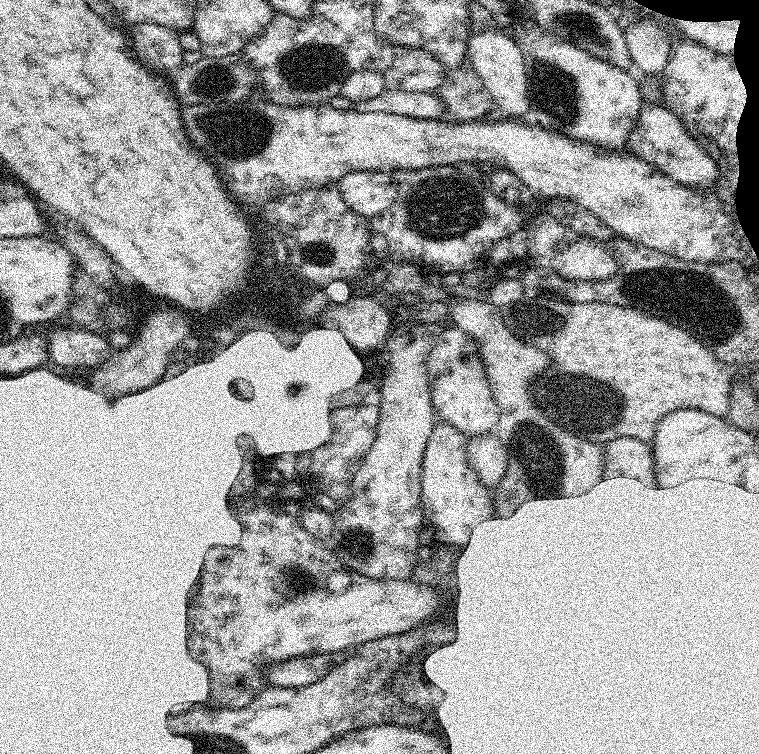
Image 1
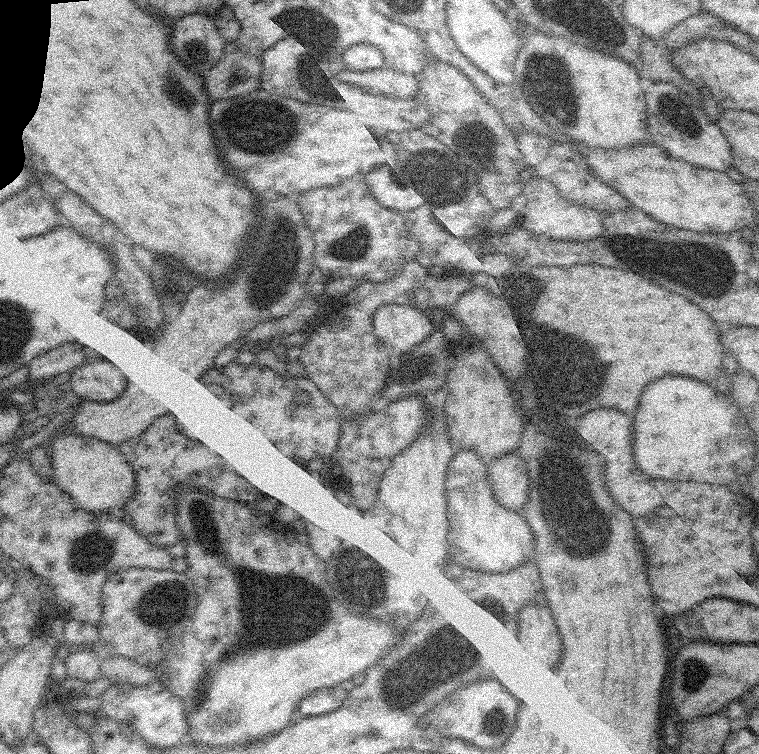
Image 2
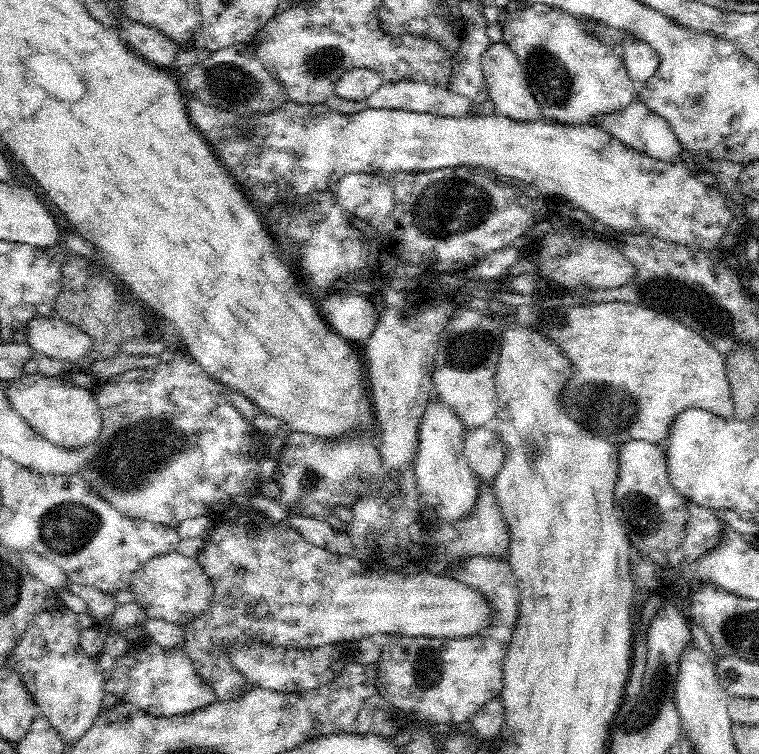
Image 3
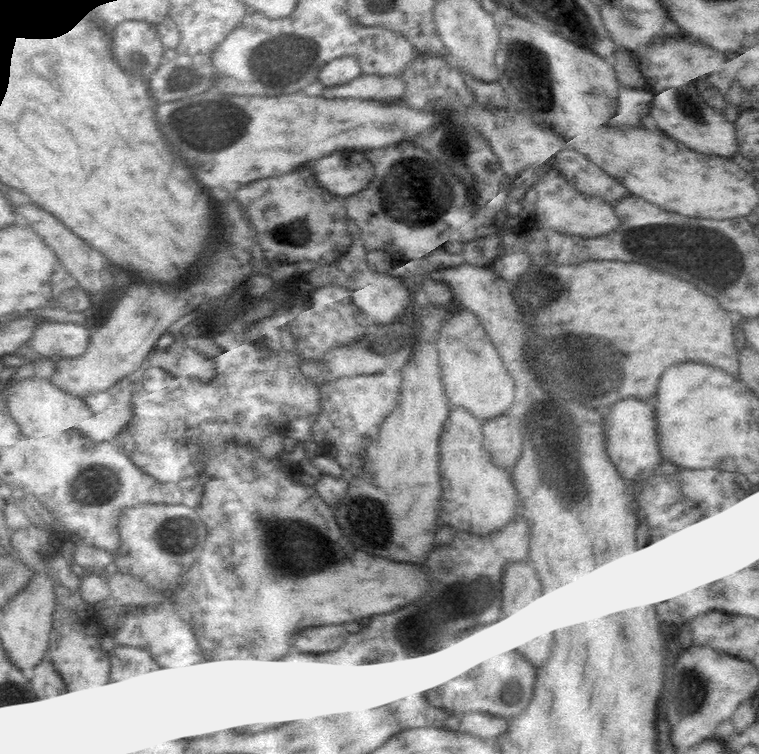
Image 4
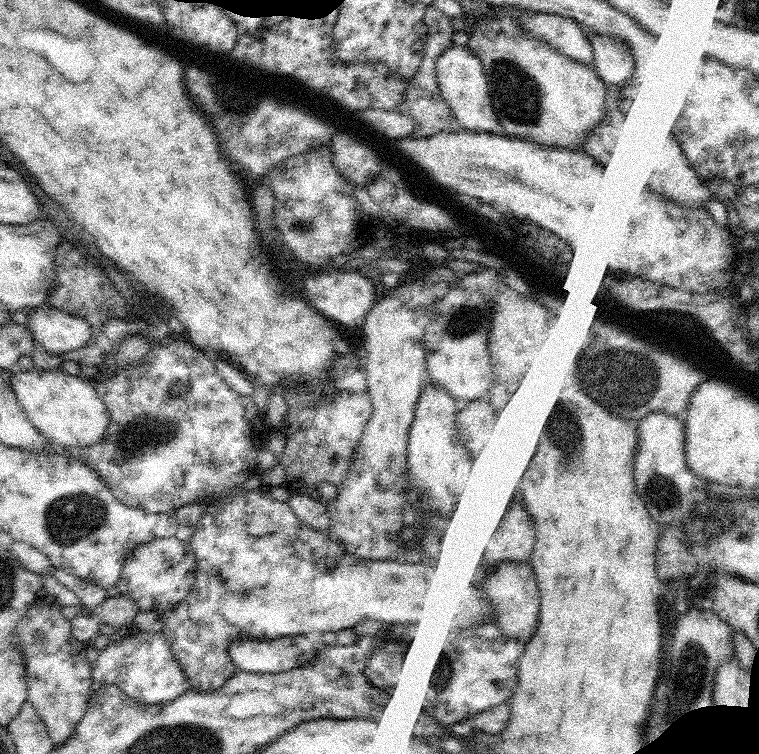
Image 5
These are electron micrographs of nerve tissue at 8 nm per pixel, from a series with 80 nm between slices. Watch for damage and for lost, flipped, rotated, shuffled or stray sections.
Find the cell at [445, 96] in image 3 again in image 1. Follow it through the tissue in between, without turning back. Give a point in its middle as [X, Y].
[417, 106]

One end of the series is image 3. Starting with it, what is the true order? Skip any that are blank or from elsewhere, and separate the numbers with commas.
3, 5, 1, 4, 2

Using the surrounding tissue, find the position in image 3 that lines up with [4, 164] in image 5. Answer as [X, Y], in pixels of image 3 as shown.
[13, 182]

